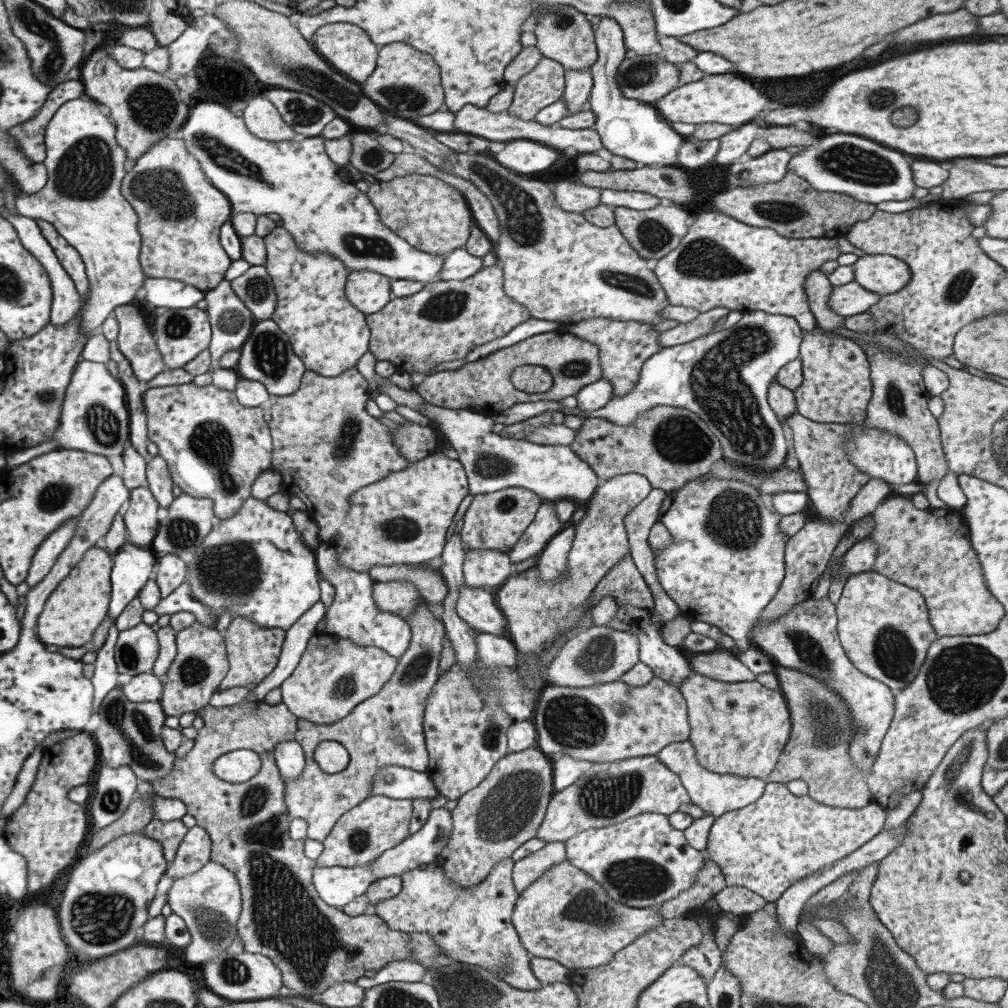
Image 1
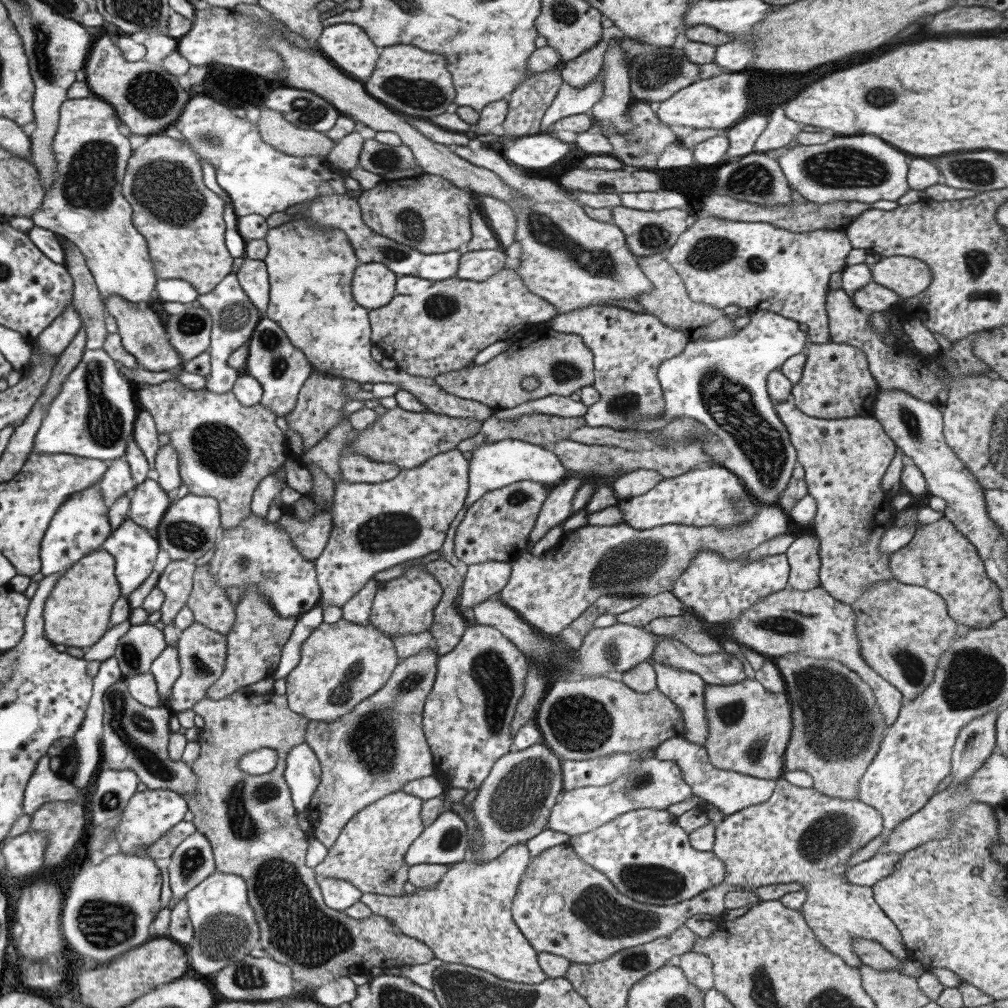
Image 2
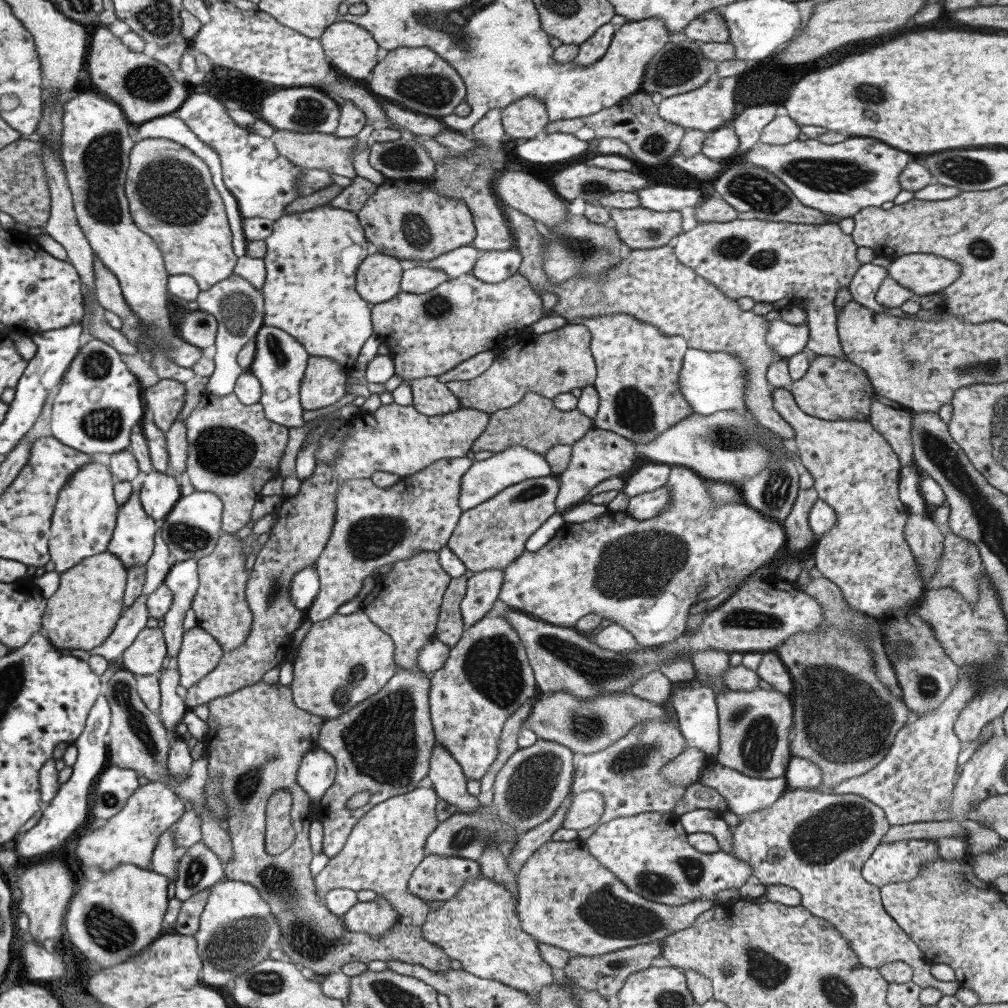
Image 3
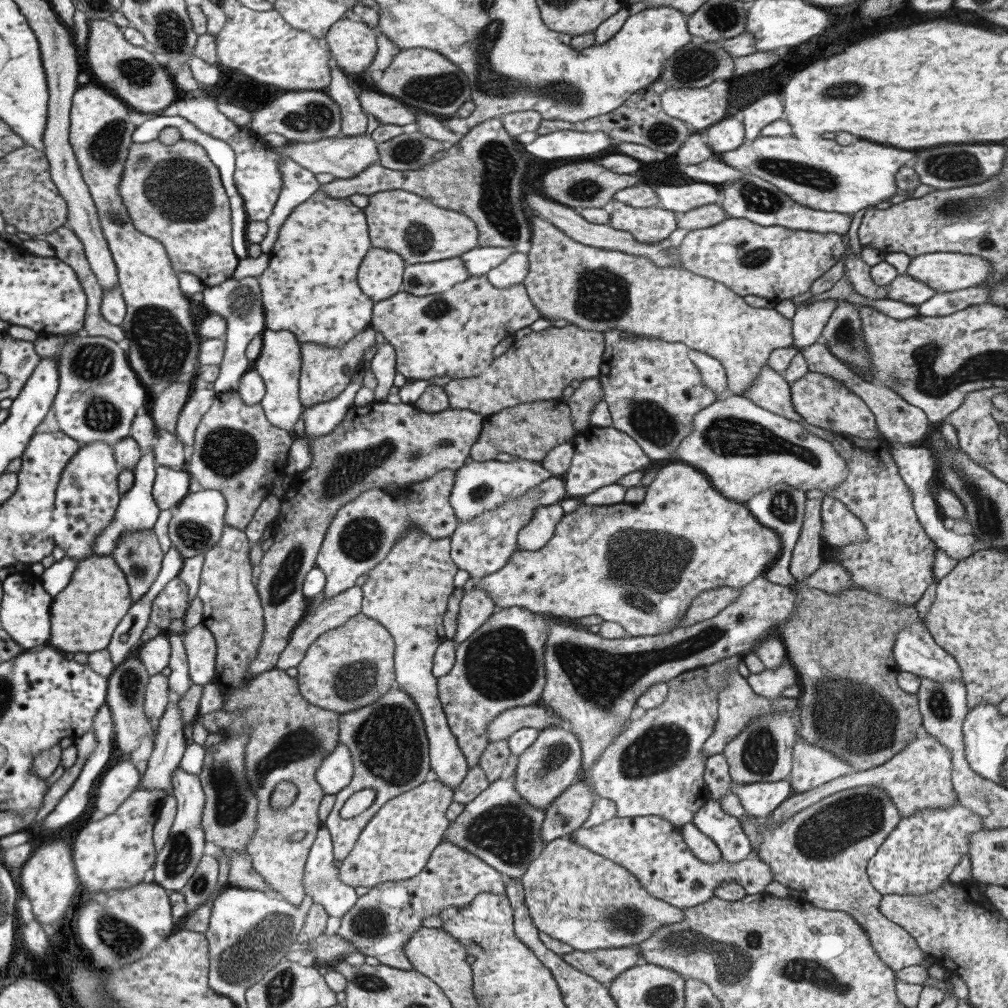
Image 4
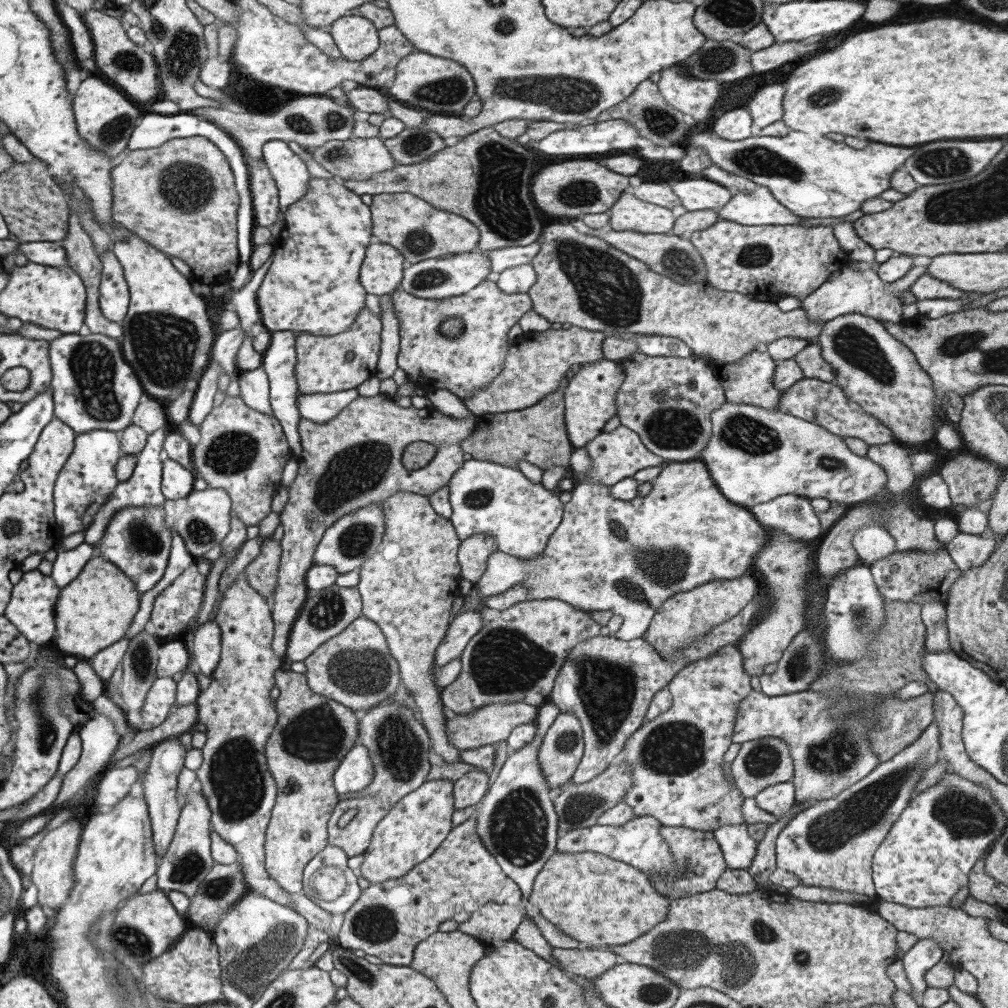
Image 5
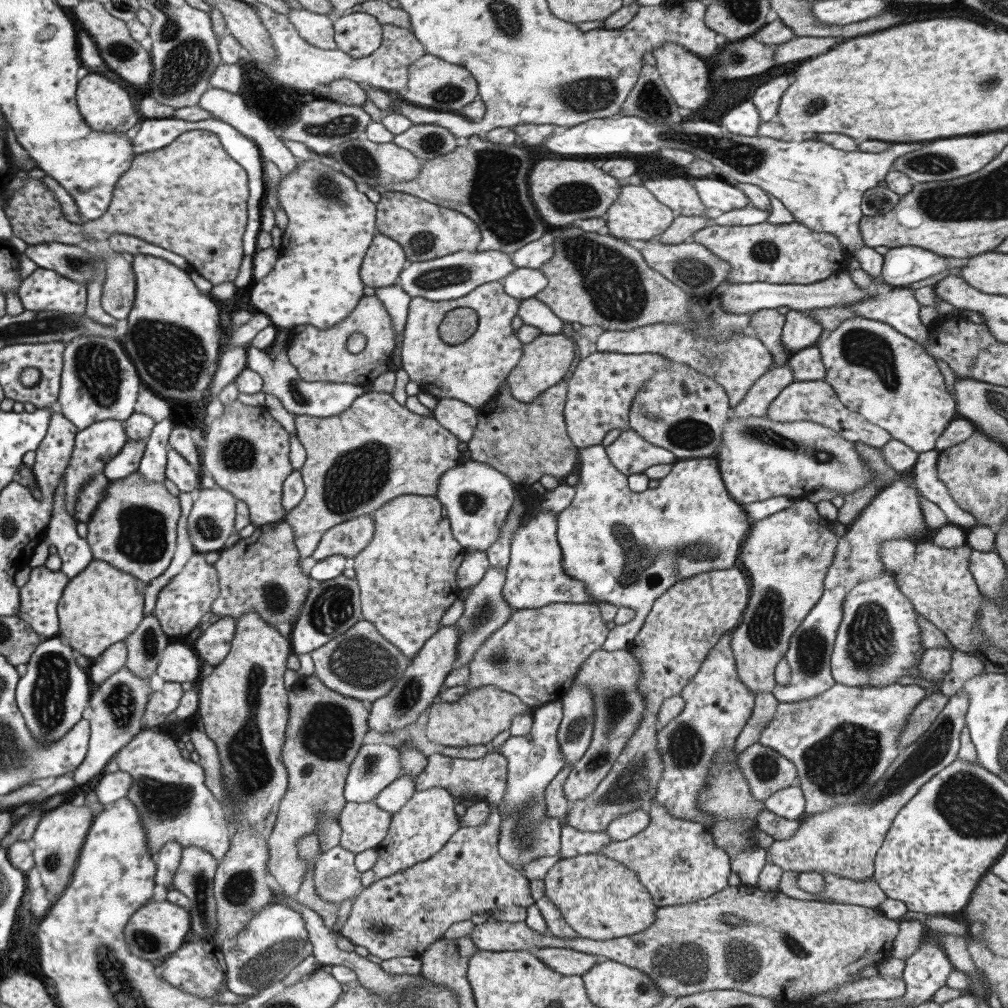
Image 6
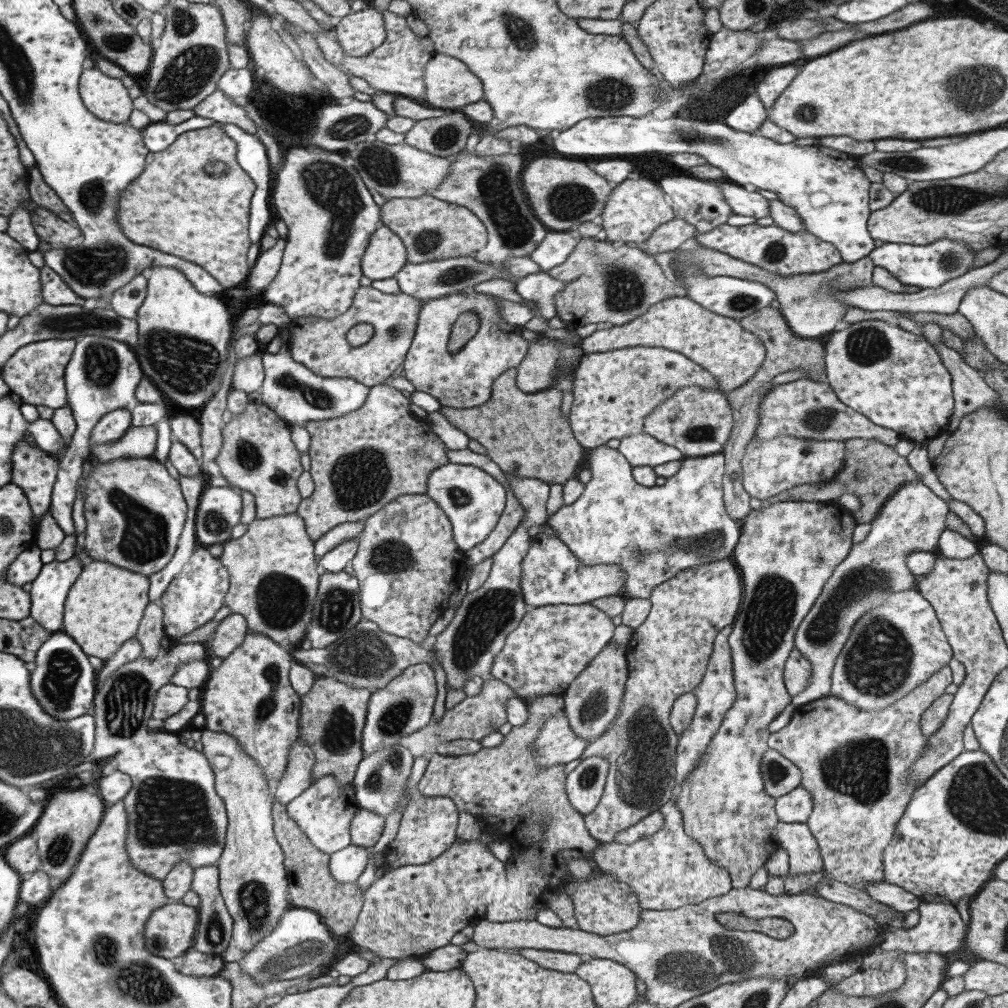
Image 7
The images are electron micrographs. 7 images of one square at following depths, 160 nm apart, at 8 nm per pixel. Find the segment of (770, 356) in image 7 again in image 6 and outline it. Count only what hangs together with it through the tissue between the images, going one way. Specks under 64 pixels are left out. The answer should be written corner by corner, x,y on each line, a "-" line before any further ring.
763,309
750,313
749,328
771,355
771,367
785,365
792,352
781,344
780,332
784,323
784,316
775,309

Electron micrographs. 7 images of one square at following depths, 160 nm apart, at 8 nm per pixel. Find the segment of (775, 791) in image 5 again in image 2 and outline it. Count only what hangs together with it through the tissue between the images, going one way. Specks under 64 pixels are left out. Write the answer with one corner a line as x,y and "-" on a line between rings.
674,737
661,742
653,751
653,757
665,761
669,760
681,770
683,782
690,786
693,795
702,798
703,804
713,805
720,813
730,815
756,804
765,802
775,788
775,781
753,778
738,774
737,772
723,771
713,768
709,764
706,750
697,744
693,744
682,737

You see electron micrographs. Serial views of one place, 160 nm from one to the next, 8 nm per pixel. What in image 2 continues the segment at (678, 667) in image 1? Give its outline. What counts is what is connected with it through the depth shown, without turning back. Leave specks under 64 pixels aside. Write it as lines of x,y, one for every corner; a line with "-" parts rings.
647,657
656,674
656,688
681,711
685,725
682,736
693,744
703,746
707,737
707,720
703,712
704,682
696,674
660,664

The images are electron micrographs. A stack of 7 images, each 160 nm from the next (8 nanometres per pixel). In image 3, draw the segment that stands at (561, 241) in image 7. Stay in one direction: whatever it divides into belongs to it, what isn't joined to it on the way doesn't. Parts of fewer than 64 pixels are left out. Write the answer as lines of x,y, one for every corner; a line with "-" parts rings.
471,246
455,248
453,251
441,254
441,256
431,261
410,261
414,268
421,266
421,268
441,269
449,279
457,278
465,273
471,273
475,261
481,255

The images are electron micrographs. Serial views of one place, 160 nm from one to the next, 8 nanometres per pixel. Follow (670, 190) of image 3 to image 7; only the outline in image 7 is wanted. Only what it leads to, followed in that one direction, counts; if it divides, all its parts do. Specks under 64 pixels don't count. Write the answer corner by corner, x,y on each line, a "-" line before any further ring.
729,181
719,184
718,187
733,213
755,219
768,217
770,202
758,192
748,192
742,186

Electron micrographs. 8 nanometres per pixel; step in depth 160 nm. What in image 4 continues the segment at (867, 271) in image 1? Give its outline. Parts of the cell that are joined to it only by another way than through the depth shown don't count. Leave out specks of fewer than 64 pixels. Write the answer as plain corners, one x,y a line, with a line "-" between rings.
933,252
911,258
906,274
941,293
979,286
990,278
992,270
979,256

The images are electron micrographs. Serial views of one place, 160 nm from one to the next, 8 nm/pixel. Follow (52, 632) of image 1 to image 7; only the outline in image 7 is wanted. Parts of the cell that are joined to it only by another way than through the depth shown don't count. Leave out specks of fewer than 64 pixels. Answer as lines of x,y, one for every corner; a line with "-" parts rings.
88,560
84,567
77,588
72,588
68,596
63,631
73,637
87,656
103,661
115,655
127,638
136,635
149,601
148,577
105,561

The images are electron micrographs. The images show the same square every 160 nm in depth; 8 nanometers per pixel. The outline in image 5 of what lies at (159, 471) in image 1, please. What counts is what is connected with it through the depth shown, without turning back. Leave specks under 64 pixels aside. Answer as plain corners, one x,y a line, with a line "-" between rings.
210,363
198,380
196,389
189,393
192,397
188,412
189,424
198,428
212,409
211,401
218,389
217,378
220,374
223,374
221,366

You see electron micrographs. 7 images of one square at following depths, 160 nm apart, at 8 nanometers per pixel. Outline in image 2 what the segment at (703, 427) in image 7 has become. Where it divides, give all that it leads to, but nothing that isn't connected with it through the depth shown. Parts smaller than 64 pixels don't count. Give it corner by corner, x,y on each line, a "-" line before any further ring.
593,305
555,315
549,319
549,328
560,333
579,335
592,354
592,386
600,389
601,396
584,409
585,425
621,430
644,416
664,413
657,368
661,361
679,355
684,349
689,341
684,331
663,325
651,314
636,313
612,305

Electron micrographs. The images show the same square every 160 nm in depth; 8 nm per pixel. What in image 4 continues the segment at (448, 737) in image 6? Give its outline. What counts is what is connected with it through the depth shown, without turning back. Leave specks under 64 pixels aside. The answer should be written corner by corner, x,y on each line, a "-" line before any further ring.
532,705
509,708
509,710
497,714
491,722
487,723
487,741
491,743
493,741
506,740
513,732
517,732
517,730
520,730
521,728
536,728
537,732
541,732
541,730
553,728
553,726
563,728
563,730
567,730
567,732
571,732
571,734
575,735
575,733
571,731
569,723
565,723
559,715
555,715
553,710
545,710
545,708
539,708
539,706

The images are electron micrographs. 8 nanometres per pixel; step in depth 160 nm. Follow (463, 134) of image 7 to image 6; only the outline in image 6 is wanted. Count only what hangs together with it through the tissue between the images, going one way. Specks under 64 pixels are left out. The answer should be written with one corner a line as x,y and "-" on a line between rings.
412,124
405,132
396,134
392,142
423,161
447,154
457,147
455,137
447,129
432,124

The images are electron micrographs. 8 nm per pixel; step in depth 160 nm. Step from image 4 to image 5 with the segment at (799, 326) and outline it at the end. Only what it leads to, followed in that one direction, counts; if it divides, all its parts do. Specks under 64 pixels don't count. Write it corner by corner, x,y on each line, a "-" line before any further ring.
916,257
911,262
911,269
907,270
905,276
901,276
899,280
893,283
881,282
881,279
873,270
855,270
855,268
844,266
839,271
833,271
825,283
803,298
800,307
807,313
810,323
825,322
836,316
851,313
868,316
880,322
886,320
895,324
903,323
905,319
901,315
901,308
904,303
901,302
899,295
909,293
913,282
926,272
927,263
927,258

